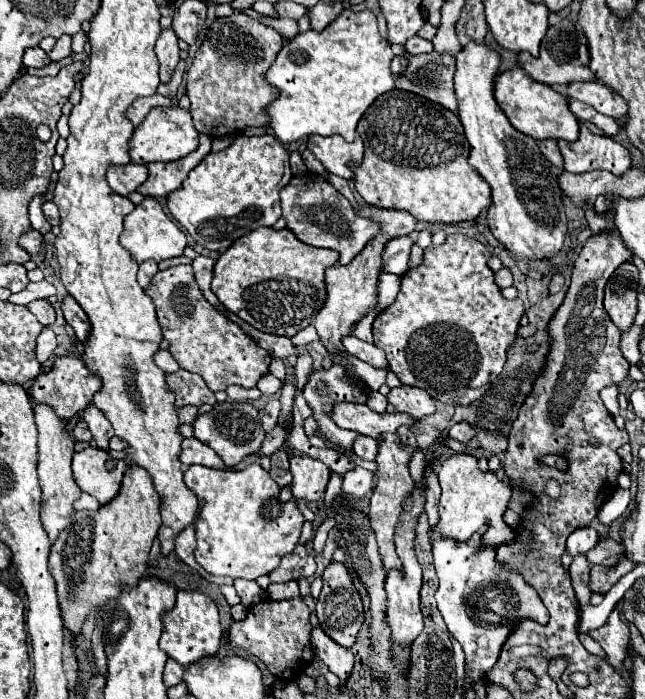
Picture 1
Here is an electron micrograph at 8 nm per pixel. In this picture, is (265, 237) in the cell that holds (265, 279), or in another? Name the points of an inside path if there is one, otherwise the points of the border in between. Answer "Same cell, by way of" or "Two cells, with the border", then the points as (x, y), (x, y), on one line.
Same cell, by way of (259, 252)

